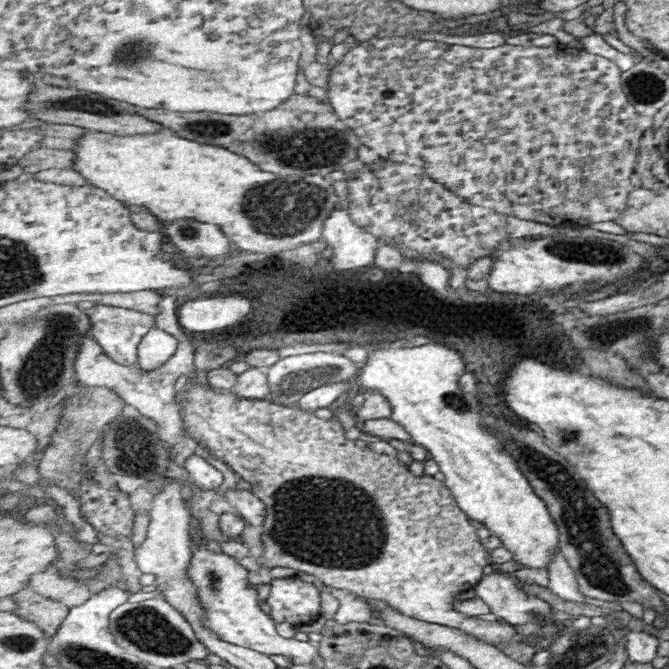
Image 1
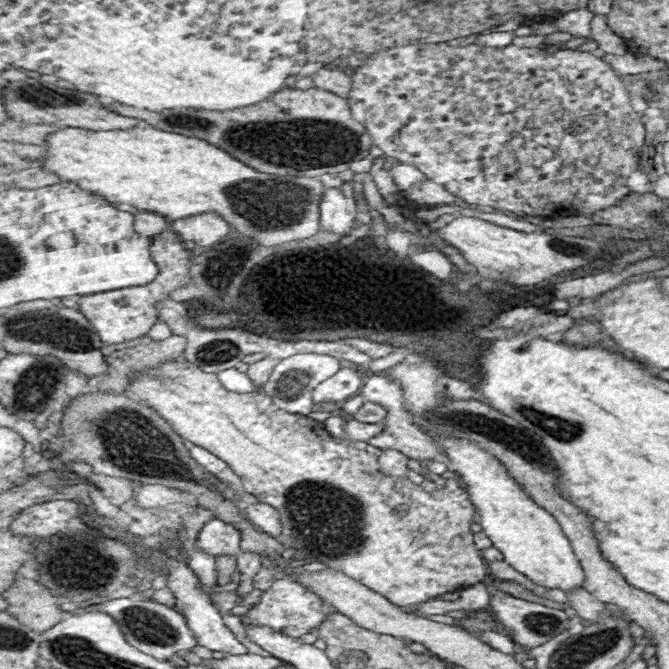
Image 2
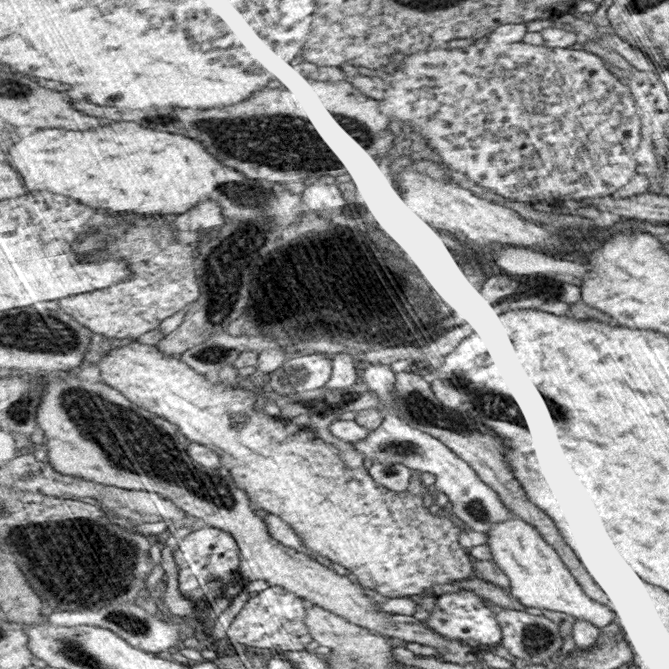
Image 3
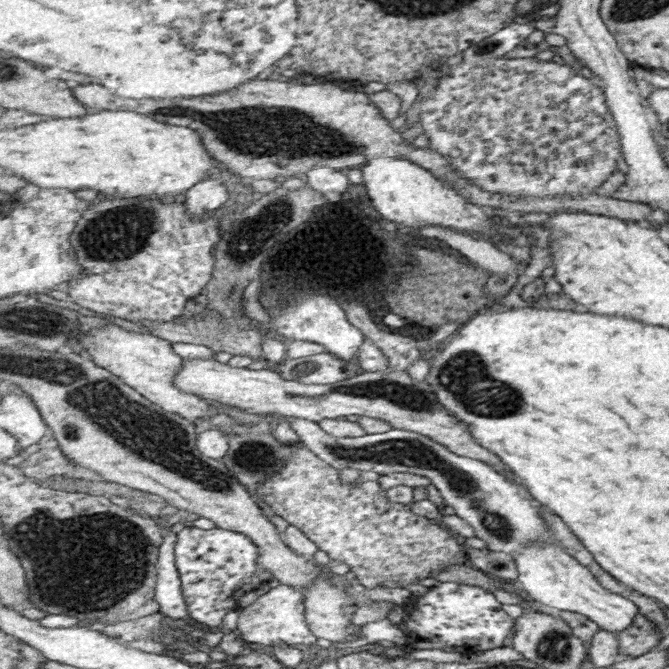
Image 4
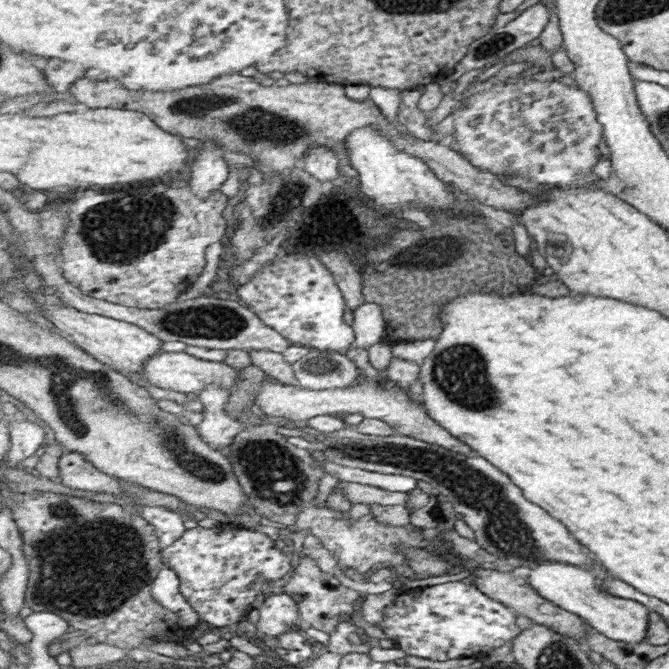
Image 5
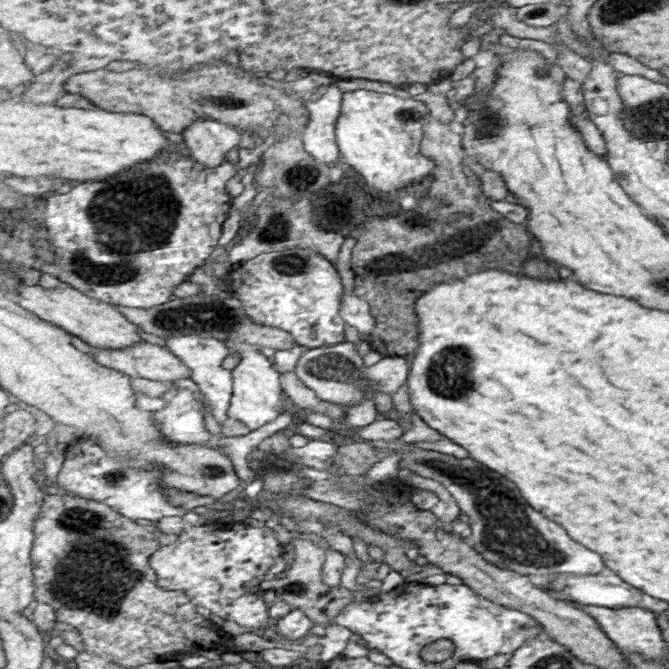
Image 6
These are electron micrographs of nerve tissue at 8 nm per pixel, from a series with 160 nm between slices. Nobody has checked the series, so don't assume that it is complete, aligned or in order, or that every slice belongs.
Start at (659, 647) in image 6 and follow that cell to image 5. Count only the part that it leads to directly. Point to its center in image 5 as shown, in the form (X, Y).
(574, 589)

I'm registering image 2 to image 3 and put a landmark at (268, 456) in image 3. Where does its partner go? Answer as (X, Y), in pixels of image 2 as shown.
(271, 454)

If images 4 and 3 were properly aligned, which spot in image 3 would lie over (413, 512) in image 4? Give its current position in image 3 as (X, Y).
(411, 513)

